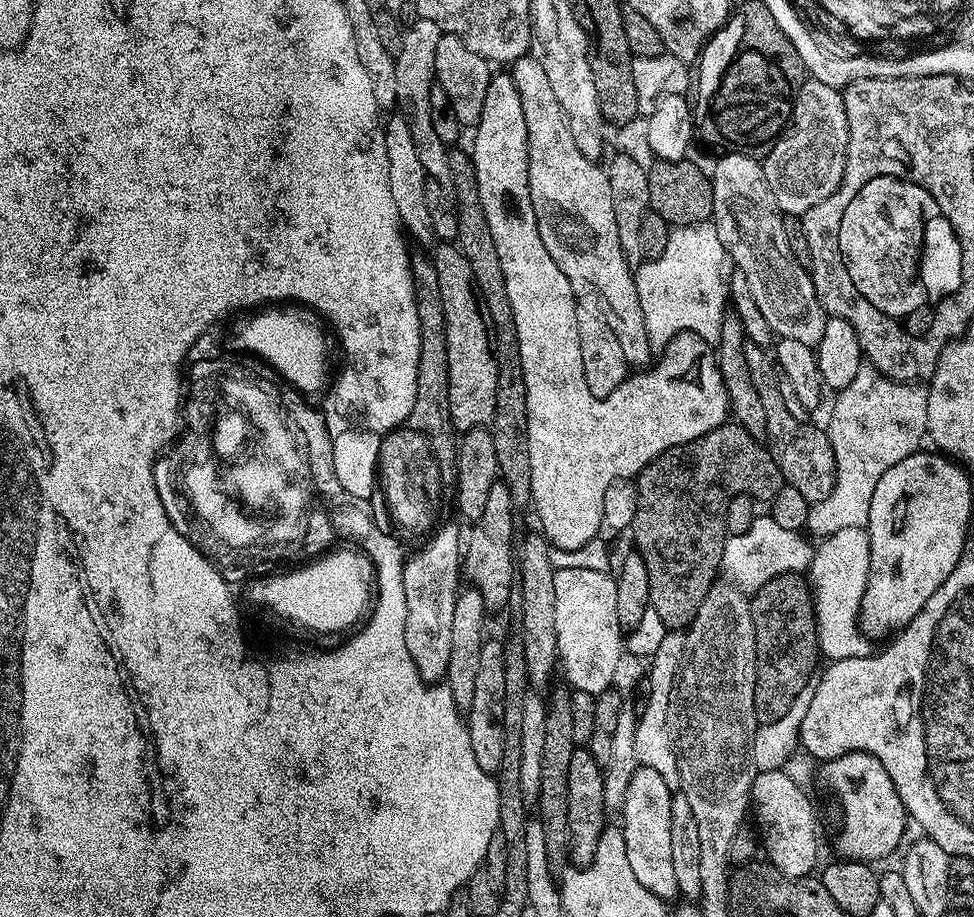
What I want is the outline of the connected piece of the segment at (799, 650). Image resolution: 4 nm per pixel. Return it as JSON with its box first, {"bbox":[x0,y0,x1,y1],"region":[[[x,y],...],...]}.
{"bbox":[750,572,822,724],"region":[[[791,572],[770,578],[762,590],[751,593],[750,603],[756,639],[754,710],[760,724],[769,724],[778,722],[778,718],[790,710],[794,698],[810,684],[817,671],[816,659],[820,660],[822,655],[816,633],[813,593],[803,575]]]}

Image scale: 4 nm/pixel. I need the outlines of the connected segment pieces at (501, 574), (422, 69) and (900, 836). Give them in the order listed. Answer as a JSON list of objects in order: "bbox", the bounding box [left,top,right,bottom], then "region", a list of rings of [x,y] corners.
[{"bbox":[462,482,514,605],"region":[[[497,482],[490,487],[490,494],[487,495],[485,513],[475,520],[471,525],[472,533],[467,533],[466,547],[462,552],[462,572],[468,576],[471,583],[484,595],[485,605],[508,603],[508,590],[514,584],[514,560],[508,555],[513,555],[514,540],[512,544],[512,495],[503,482]]]},{"bbox":[394,18,451,189],"region":[[[419,18],[413,21],[409,28],[407,25],[403,29],[402,50],[395,56],[394,79],[398,89],[398,112],[406,118],[406,122],[410,122],[410,131],[414,137],[414,146],[418,146],[418,158],[424,167],[424,175],[430,180],[437,180],[444,188],[451,189],[450,148],[442,142],[442,138],[438,138],[430,122],[430,90],[436,84],[434,58],[438,51],[438,38],[442,33],[434,22]]]},{"bbox":[822,752,906,862],"region":[[[848,752],[845,756],[823,761],[822,768],[829,790],[840,803],[839,855],[850,860],[877,862],[896,847],[899,849],[905,839],[906,813],[890,774],[886,774],[886,766],[868,752]]]}]

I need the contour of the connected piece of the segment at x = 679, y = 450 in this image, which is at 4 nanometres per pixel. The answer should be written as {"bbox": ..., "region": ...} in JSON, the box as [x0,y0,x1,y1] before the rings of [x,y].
{"bbox":[630,422,784,629],"region":[[[725,422],[651,460],[635,477],[634,483],[640,497],[630,535],[636,543],[633,544],[635,551],[639,552],[642,562],[646,562],[646,574],[650,574],[650,606],[658,618],[662,618],[665,629],[687,629],[696,617],[696,608],[702,606],[721,571],[720,559],[729,535],[726,506],[735,496],[751,496],[757,502],[771,502],[778,490],[784,488],[784,475],[778,470],[778,462],[771,451],[761,441],[754,439],[741,424]]]}

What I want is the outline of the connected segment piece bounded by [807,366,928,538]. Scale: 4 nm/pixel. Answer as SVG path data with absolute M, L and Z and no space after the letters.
M871 366L858 370L854 380L844 389L837 391L832 404L832 417L826 423L828 441L834 450L836 463L836 481L834 490L824 500L811 505L808 510L807 531L813 532L817 538L825 538L835 531L846 527L864 528L870 518L870 498L874 498L874 486L878 486L878 478L890 470L890 466L898 466L902 458L912 456L921 451L925 443L928 423L926 422L926 402L928 389L916 382L890 380Z

